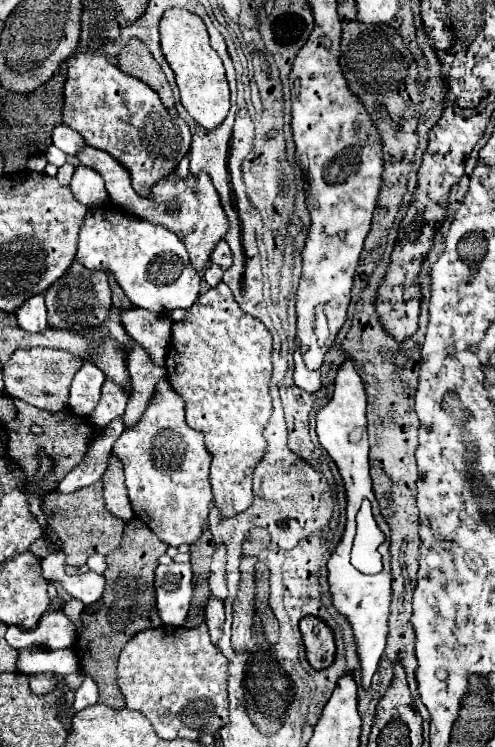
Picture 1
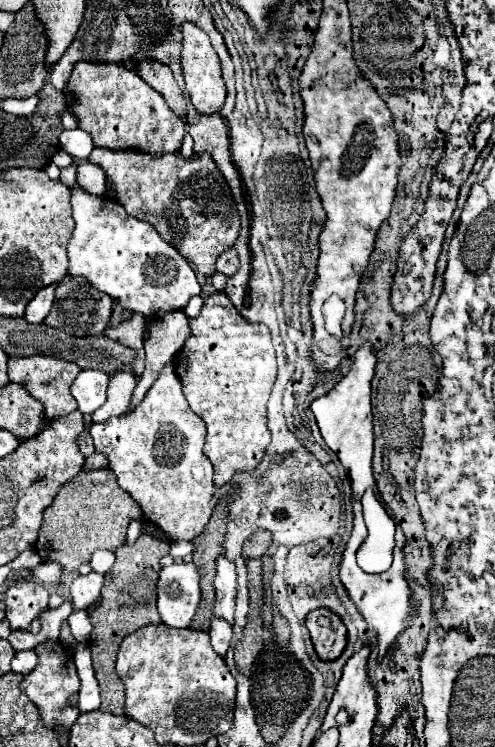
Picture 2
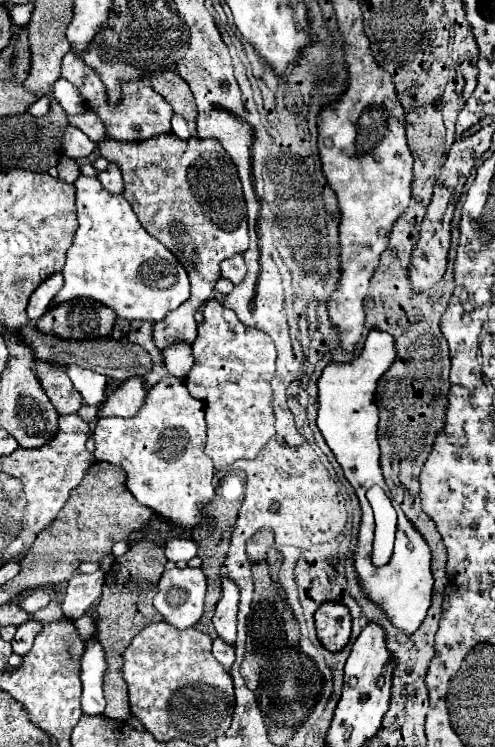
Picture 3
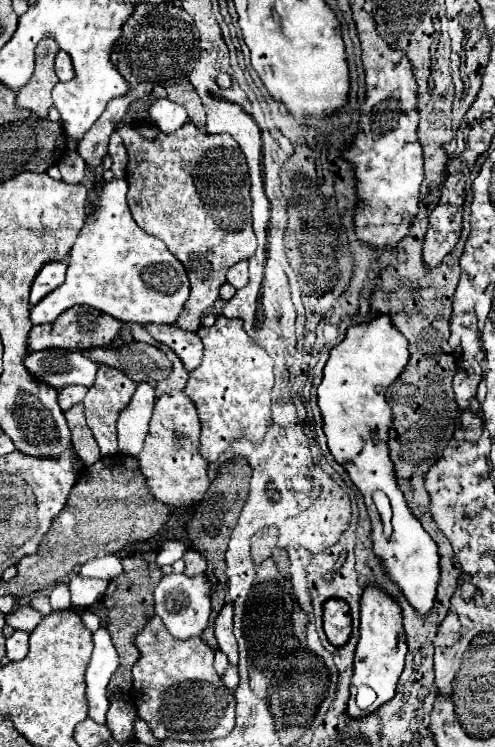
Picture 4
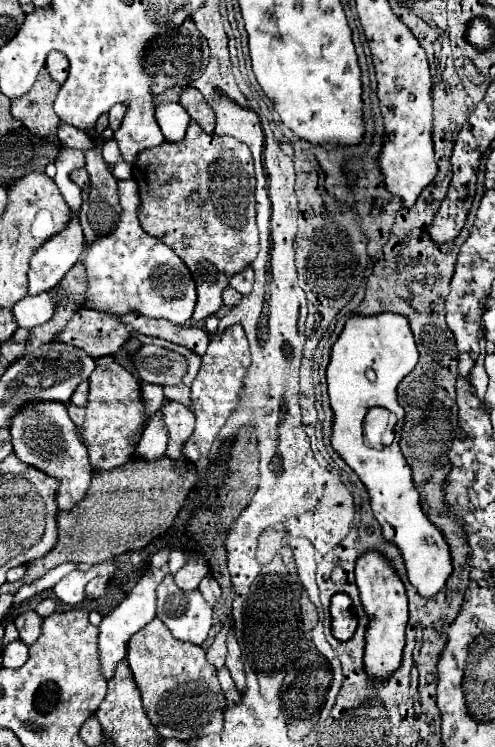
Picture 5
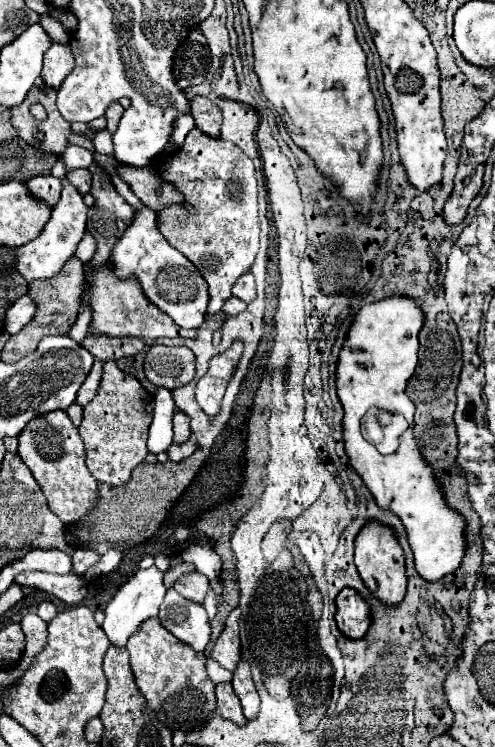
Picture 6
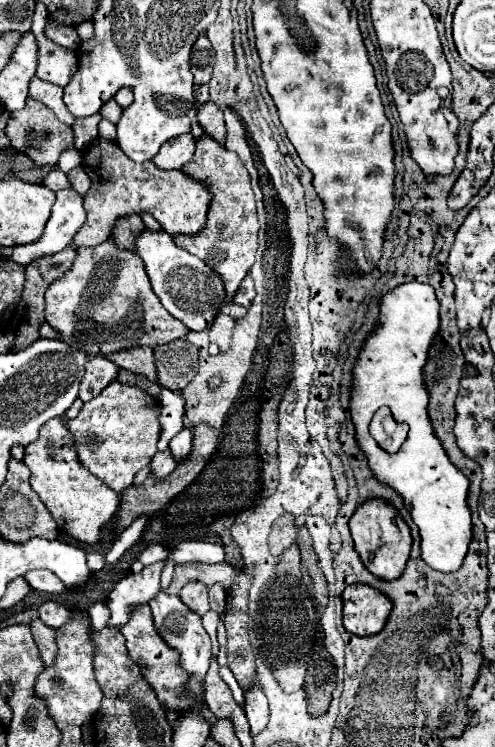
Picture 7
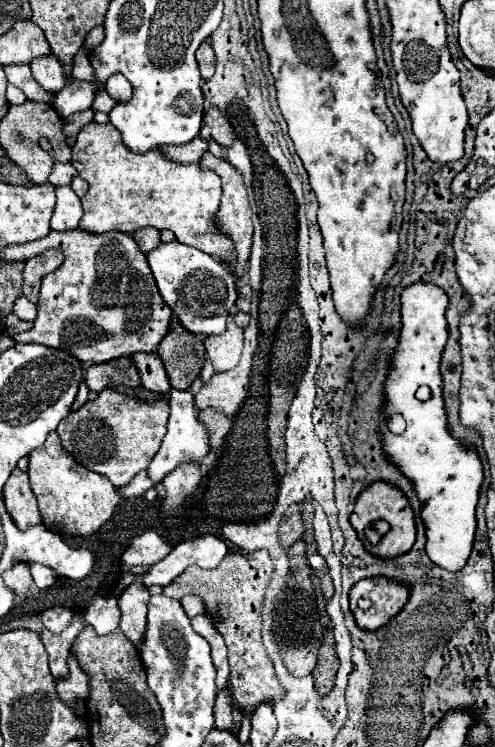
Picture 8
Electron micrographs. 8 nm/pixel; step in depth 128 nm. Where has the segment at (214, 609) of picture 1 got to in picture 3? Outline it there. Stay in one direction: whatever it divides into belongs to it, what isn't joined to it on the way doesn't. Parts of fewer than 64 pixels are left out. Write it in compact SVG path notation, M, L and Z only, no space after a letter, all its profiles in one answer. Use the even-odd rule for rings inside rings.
M220 636L214 640L214 658L226 668L230 670L232 668L232 662L234 662L234 646L226 644L224 640L220 640Z

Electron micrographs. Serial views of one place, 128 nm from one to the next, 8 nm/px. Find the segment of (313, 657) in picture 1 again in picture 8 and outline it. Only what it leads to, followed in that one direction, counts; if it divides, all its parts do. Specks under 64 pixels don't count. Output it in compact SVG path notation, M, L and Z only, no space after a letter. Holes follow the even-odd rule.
M368 578L350 590L348 600L356 626L372 632L402 610L404 600L408 600L408 588L388 578Z

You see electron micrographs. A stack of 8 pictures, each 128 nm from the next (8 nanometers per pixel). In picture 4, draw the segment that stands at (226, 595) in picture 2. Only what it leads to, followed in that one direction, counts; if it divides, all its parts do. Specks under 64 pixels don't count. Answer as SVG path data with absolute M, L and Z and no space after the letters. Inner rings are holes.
M226 602L224 608L216 616L214 634L218 640L218 648L228 656L232 664L238 664L238 646L236 646L236 638L232 632L232 616L234 616L234 608L230 602Z

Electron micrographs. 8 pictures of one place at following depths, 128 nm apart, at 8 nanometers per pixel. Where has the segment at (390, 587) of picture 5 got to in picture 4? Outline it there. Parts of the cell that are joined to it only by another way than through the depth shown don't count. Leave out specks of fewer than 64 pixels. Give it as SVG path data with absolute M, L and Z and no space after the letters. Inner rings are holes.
M366 588L360 600L360 640L356 644L354 654L354 674L352 674L352 688L370 686L376 692L376 700L368 710L360 710L354 702L356 692L350 692L350 700L346 704L346 714L350 720L362 720L368 714L376 712L382 704L392 700L396 682L404 668L406 644L404 644L404 628L402 628L402 612L400 606L386 596L380 588Z

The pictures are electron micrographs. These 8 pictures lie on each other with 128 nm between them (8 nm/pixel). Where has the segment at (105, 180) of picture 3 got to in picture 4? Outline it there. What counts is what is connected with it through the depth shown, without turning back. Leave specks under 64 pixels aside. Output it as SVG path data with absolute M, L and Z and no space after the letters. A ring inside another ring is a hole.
M112 134L112 138L109 140L108 154L112 156L112 172L114 172L114 178L124 178L124 168L126 168L126 162L128 162L128 156L124 152L124 144L120 140L120 136Z

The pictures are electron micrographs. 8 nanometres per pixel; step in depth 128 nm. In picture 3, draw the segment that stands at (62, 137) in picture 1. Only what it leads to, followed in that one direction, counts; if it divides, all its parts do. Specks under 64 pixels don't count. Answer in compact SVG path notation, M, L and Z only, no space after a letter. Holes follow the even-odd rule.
M68 128L62 138L62 150L68 158L78 160L92 154L94 142L88 136L84 136L84 132L80 132L78 128Z

